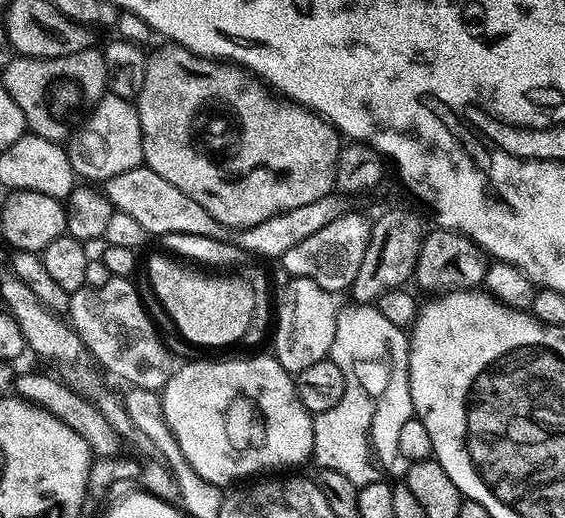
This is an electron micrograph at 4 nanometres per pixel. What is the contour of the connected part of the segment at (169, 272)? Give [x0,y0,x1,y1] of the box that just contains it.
[147,252,255,349]

